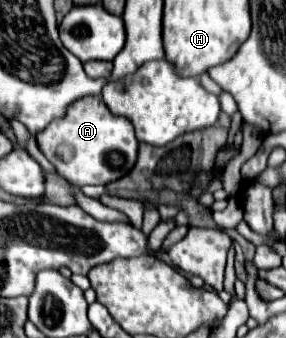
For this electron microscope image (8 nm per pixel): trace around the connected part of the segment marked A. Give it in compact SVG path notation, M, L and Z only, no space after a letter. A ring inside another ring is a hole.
M85 96L75 100L63 118L55 118L43 132L35 134L39 150L55 166L61 176L67 176L75 186L109 184L135 166L137 138L127 118L109 112L101 96Z

